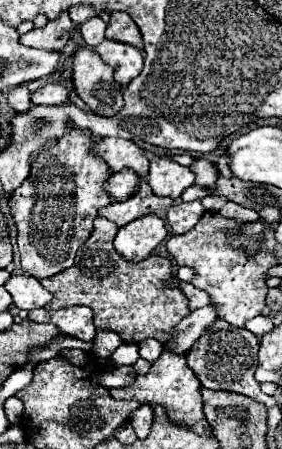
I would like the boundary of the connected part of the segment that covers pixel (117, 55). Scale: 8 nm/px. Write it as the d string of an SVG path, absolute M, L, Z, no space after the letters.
M104 39L98 49L94 49L106 65L114 69L114 79L122 85L130 83L144 65L144 55L140 49L132 49L130 45L122 45L122 41Z

